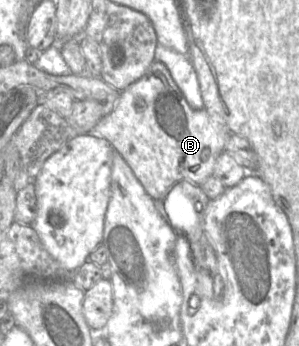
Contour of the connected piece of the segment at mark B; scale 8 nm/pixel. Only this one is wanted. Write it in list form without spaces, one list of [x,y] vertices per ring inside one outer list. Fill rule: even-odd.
[[[154,60],[143,77],[121,91],[113,110],[103,116],[87,134],[106,139],[122,156],[148,195],[154,200],[161,200],[180,181],[199,186],[212,176],[216,159],[225,151],[229,132],[226,124],[215,114],[204,108],[192,109],[166,66]]]

